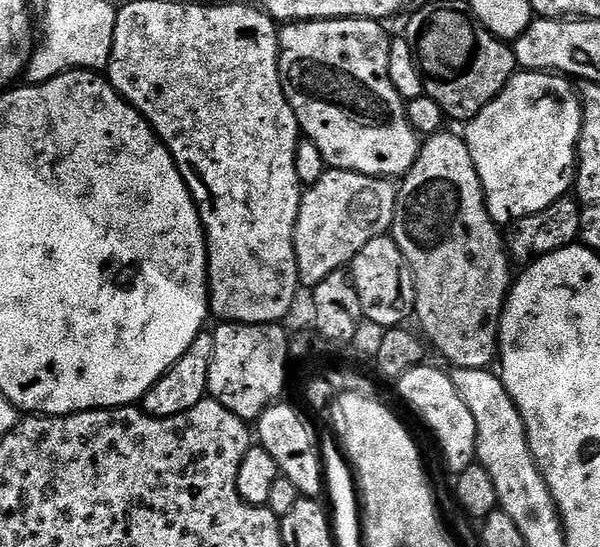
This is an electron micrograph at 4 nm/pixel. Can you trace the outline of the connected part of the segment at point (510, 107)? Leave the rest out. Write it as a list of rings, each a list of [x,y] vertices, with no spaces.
[[[517,71],[488,105],[467,121],[466,139],[474,170],[478,170],[484,191],[484,204],[498,226],[507,226],[518,218],[538,214],[573,191],[580,142],[582,109],[577,89],[569,77],[555,72]]]

